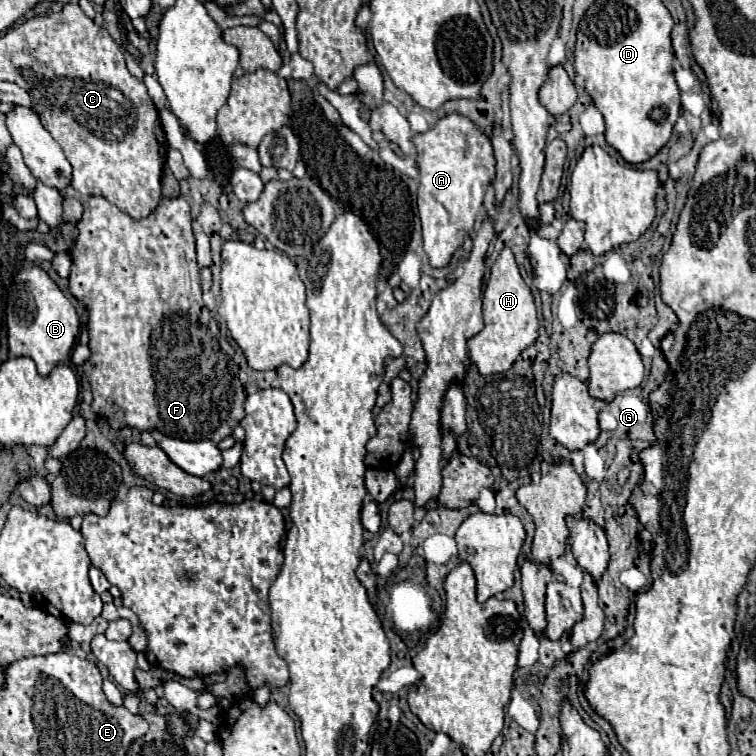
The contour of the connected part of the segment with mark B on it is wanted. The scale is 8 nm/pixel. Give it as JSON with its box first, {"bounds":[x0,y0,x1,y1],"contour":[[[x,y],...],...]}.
{"bounds":[6,267,80,377],"contour":[[[40,267],[22,269],[12,283],[6,307],[8,347],[14,357],[34,359],[38,373],[48,377],[50,371],[70,359],[72,347],[80,333],[80,319],[74,305],[58,289],[58,285]]]}

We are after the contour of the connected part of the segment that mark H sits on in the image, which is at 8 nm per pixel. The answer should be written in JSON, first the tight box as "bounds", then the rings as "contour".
{"bounds":[468,249,538,375],"contour":[[[504,249],[496,259],[496,263],[492,265],[490,279],[482,293],[482,303],[484,303],[484,329],[468,341],[470,361],[478,365],[478,371],[482,375],[504,373],[508,371],[508,367],[512,367],[518,355],[526,347],[530,347],[538,337],[538,317],[534,297],[530,287],[520,277],[514,253],[510,249]]]}

